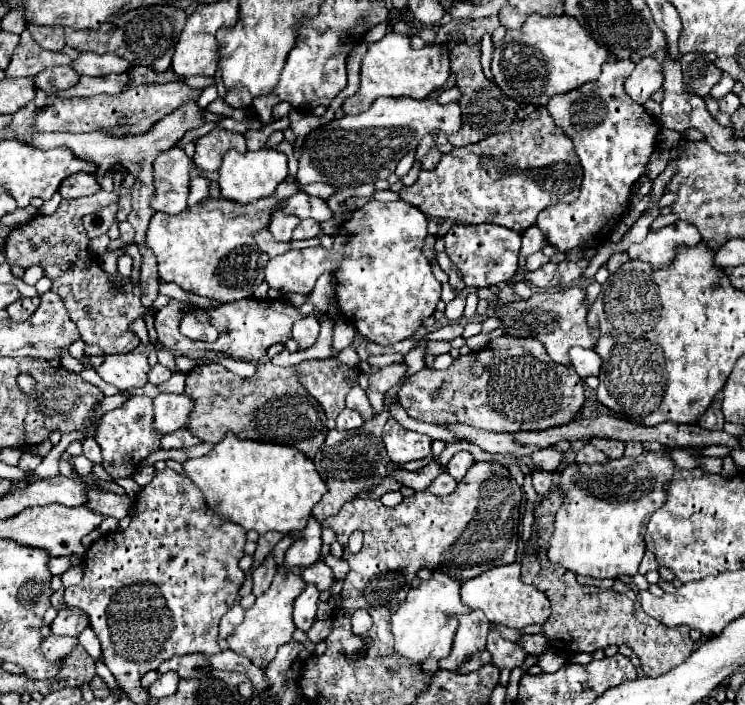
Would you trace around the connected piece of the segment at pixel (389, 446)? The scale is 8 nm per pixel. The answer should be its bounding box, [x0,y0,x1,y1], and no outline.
[382,417,432,463]

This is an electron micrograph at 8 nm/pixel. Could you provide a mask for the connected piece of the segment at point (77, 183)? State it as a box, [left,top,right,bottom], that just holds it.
[58,173,100,199]

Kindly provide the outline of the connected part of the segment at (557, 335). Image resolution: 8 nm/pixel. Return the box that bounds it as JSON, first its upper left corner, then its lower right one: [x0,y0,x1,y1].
[494,287,598,365]

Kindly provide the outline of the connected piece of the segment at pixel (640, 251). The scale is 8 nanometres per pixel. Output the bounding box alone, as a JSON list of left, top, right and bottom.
[630,221,700,269]

